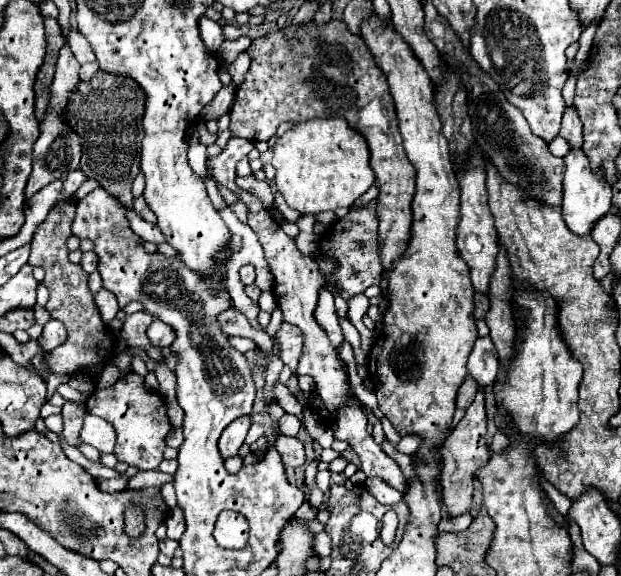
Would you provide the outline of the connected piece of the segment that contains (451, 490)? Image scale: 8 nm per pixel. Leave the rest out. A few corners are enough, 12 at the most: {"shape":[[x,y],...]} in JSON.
{"shape":[[480,388],[440,448],[442,502],[470,510],[474,472],[490,460]]}

